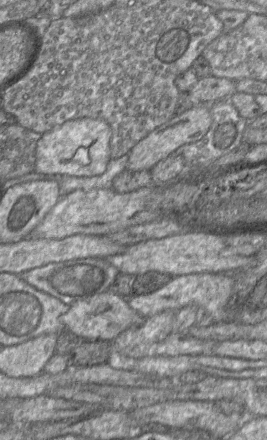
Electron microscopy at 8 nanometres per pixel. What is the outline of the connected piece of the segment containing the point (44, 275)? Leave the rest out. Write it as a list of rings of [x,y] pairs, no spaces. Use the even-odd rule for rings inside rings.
[[[82,258],[49,263],[30,269],[20,276],[36,289],[71,305],[76,301],[110,290],[119,274],[120,271],[104,258]]]

